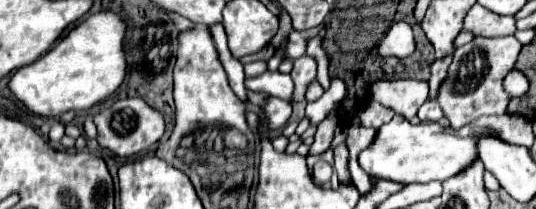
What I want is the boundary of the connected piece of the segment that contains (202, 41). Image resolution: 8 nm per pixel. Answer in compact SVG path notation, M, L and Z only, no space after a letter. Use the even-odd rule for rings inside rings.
M196 25L192 31L184 31L178 41L180 41L180 47L178 47L178 57L176 57L176 67L174 67L176 125L170 139L156 150L156 155L188 175L188 163L184 163L184 159L176 155L176 147L180 147L180 139L184 139L188 131L196 131L196 127L208 127L212 123L224 123L224 127L236 127L238 131L248 135L248 143L254 143L256 137L254 137L254 131L246 123L244 103L234 95L234 91L228 85L224 67L218 59L208 27Z

